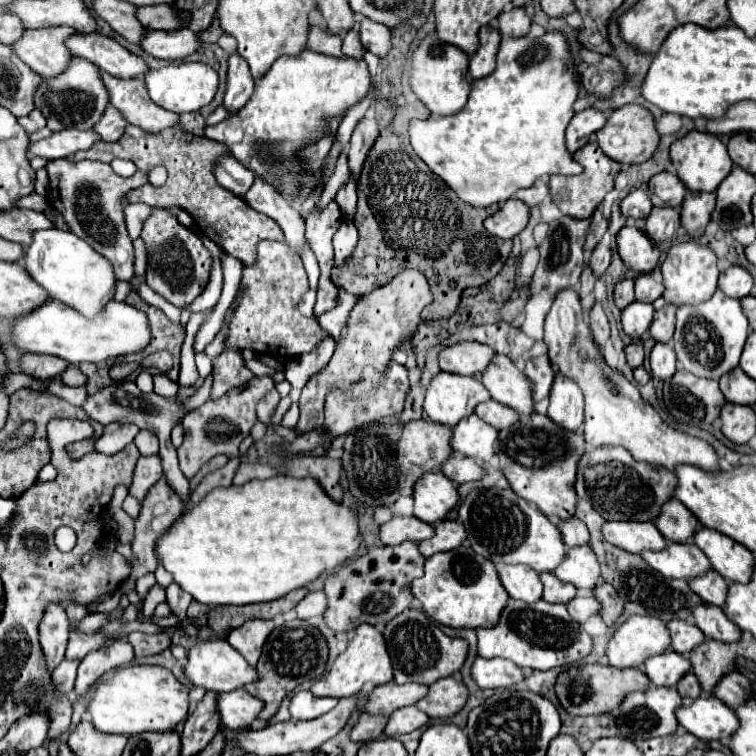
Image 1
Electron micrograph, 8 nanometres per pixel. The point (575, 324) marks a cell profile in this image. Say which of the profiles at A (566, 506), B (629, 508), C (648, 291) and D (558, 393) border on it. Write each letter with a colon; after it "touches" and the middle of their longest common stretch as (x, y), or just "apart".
A: touches (584, 438)
B: touches (633, 456)
C: apart
D: touches (581, 391)

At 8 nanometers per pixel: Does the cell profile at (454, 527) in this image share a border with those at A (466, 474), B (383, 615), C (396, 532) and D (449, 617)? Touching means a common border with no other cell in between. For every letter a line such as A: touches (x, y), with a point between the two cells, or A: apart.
A: apart
B: touches (419, 552)
C: touches (430, 537)
D: touches (444, 551)

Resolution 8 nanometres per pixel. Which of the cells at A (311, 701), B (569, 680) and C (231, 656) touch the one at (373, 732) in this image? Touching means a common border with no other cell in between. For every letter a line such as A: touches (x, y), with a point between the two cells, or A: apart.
A: apart
B: apart
C: apart

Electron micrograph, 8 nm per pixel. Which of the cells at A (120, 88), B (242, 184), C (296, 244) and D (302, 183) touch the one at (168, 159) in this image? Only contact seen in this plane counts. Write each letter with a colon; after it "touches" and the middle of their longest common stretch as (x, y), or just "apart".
A: touches (149, 132)
B: touches (222, 183)
C: touches (265, 215)
D: touches (218, 141)

